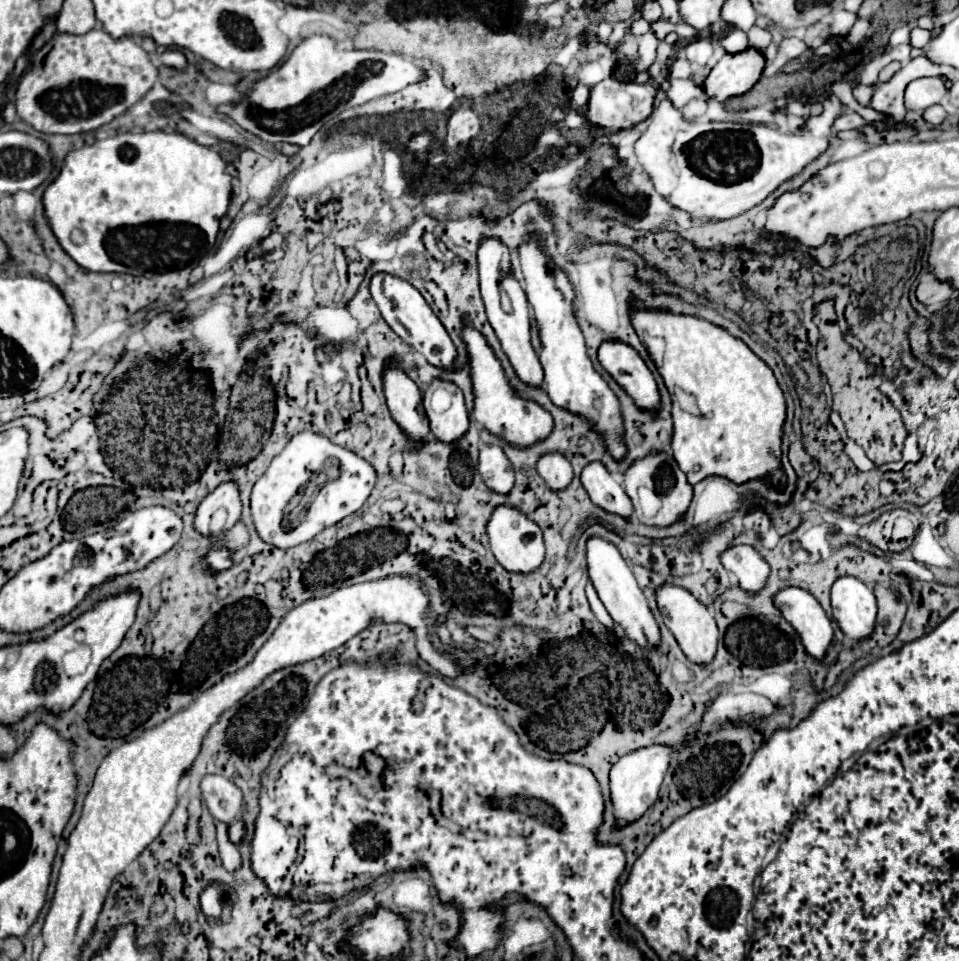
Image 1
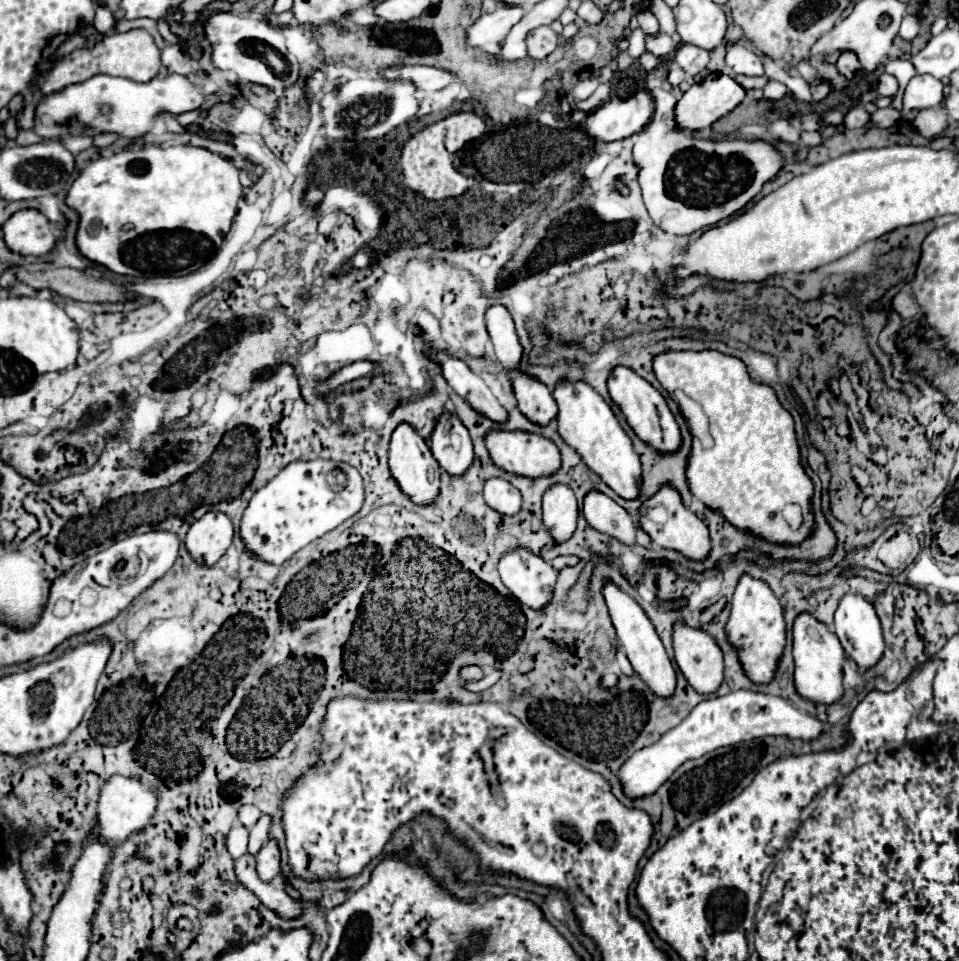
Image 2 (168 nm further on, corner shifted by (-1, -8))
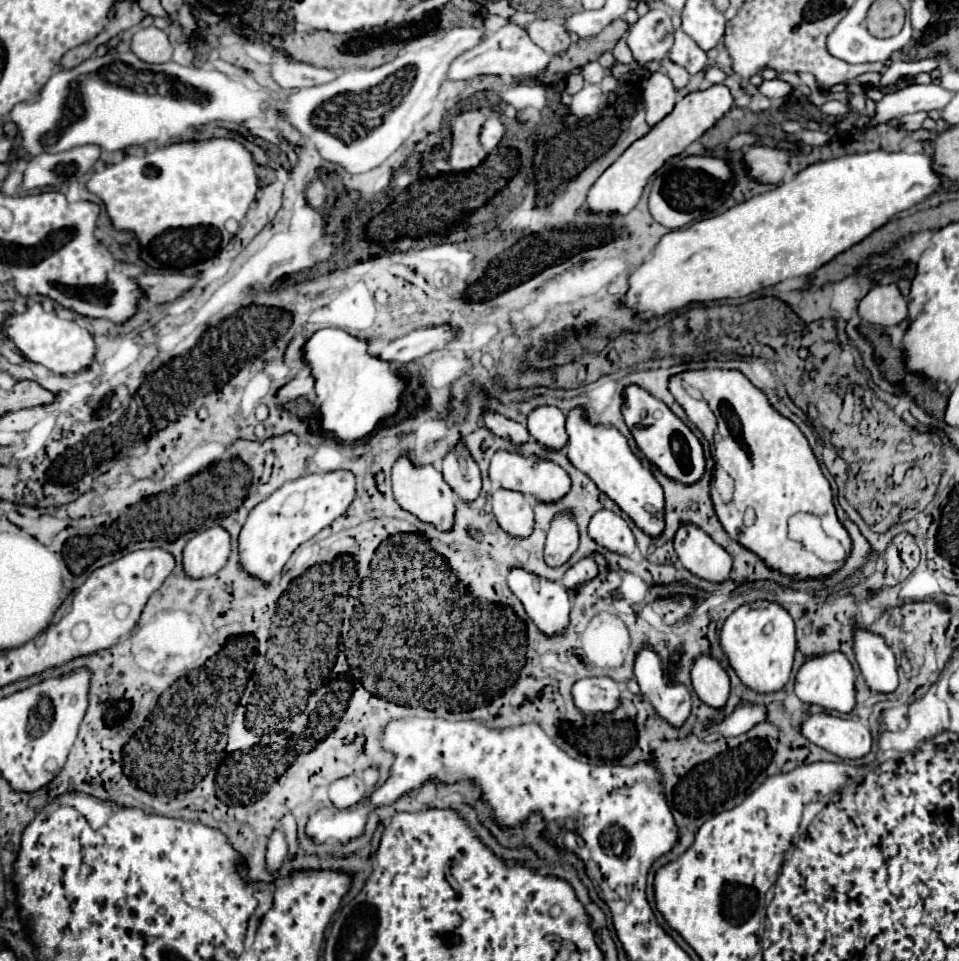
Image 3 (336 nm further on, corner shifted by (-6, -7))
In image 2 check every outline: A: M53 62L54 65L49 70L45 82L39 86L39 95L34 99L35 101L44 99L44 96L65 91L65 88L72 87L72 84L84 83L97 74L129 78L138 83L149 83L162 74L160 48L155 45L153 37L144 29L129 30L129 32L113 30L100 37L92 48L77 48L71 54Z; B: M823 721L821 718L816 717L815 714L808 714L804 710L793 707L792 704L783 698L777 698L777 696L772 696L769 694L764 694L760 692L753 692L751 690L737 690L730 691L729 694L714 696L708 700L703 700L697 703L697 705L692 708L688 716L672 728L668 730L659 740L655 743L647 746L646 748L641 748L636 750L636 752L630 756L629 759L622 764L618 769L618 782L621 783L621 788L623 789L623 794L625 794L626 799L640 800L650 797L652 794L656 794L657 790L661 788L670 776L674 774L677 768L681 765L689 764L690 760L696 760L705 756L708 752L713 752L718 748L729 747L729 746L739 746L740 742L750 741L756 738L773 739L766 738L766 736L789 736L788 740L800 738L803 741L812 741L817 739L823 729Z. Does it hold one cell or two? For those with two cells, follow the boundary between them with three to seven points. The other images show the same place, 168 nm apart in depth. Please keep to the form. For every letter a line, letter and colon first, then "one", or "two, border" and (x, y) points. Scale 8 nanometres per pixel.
A: one
B: one

